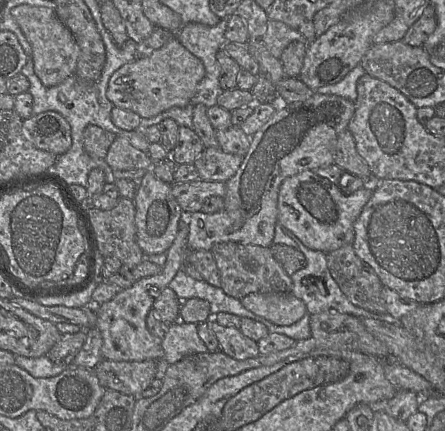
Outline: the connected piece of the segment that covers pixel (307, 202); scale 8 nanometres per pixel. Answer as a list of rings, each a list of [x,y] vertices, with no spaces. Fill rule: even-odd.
[[[302,171],[286,178],[280,186],[278,220],[307,248],[326,254],[352,245],[355,237],[354,224],[372,194],[372,188],[367,184],[364,188],[345,195],[335,184],[319,176],[316,171]]]

